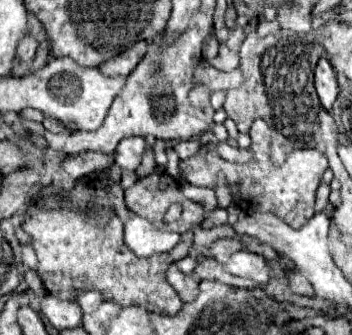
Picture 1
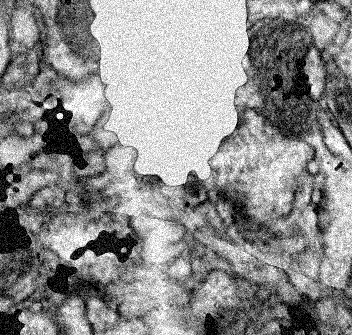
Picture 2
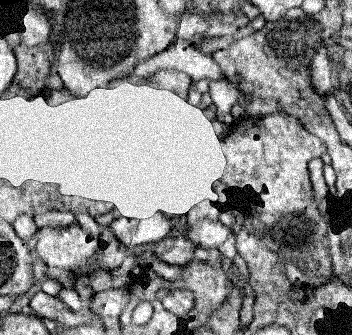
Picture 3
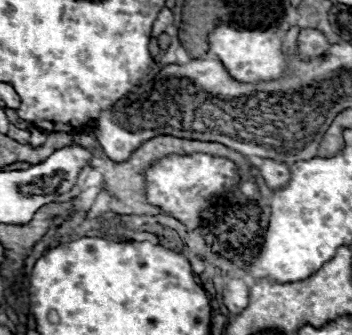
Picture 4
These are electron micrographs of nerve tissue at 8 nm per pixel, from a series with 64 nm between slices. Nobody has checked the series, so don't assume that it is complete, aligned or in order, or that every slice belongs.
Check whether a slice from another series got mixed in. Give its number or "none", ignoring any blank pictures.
4

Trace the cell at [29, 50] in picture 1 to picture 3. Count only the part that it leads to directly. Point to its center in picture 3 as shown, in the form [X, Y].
[33, 23]

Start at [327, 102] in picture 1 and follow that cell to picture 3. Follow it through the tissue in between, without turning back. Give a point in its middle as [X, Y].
[320, 72]

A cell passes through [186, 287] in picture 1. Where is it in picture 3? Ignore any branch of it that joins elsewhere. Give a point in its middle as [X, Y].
[177, 252]

